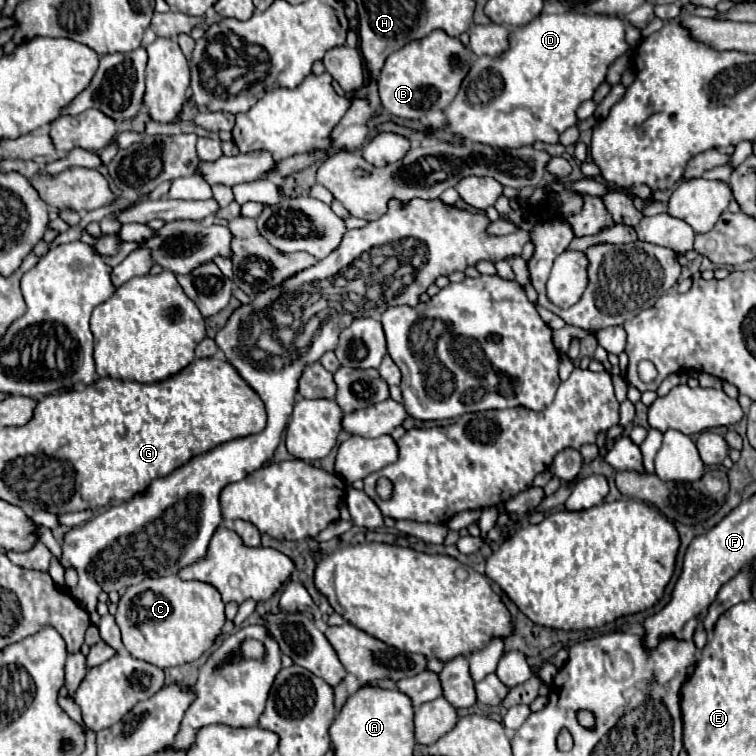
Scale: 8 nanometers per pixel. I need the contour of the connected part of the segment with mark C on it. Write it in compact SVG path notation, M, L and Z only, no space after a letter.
M168 575L158 579L150 577L134 587L128 587L118 601L118 611L114 617L122 633L122 643L130 651L130 655L162 669L184 665L188 661L198 659L204 651L208 651L214 645L214 639L220 635L220 629L226 623L224 603L218 591L214 591L214 587L210 587L208 583L182 581L178 575Z

